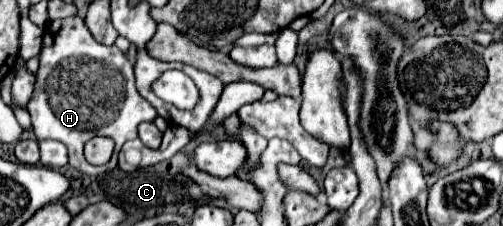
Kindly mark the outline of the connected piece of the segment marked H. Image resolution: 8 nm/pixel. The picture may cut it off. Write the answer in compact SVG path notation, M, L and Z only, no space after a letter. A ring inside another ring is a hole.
M67 17L49 21L43 33L43 47L39 53L39 71L33 97L27 105L33 133L41 139L61 141L69 149L69 165L87 175L101 175L117 165L121 145L137 137L137 125L153 121L157 111L135 89L133 65L115 45L101 45L93 39L81 17ZM95 137L109 137L115 143L109 163L95 167L83 157L83 145Z

